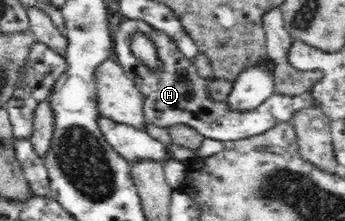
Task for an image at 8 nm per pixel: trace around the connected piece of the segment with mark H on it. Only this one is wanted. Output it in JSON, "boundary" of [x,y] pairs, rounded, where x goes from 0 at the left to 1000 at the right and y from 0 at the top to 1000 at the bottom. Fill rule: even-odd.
{"boundary":[[[354,86],[330,172],[328,253],[409,412],[417,543],[426,557],[446,557],[484,584],[510,561],[539,561],[588,611],[603,643],[684,638],[739,615],[739,606],[757,606],[797,552],[797,534],[814,534],[835,552],[843,543],[843,507],[858,498],[861,484],[878,484],[884,471],[901,466],[919,475],[904,452],[901,430],[841,439],[791,425],[733,507],[701,520],[664,511],[652,462],[617,462],[600,448],[594,380],[603,380],[603,371],[574,335],[562,290],[519,244],[507,204],[484,181],[484,167],[429,127],[409,95]],[[391,158],[414,158],[443,195],[449,258],[455,258],[449,303],[432,303],[423,281],[397,262],[386,222]]]}

